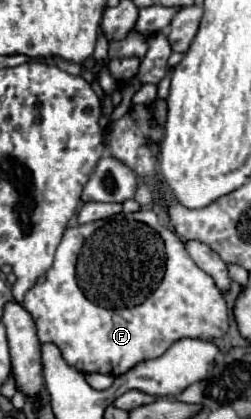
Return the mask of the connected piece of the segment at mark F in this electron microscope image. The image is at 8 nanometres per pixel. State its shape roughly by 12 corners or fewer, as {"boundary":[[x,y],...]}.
{"boundary":[[152,209],[68,227],[24,295],[40,343],[126,373],[222,337]]}

